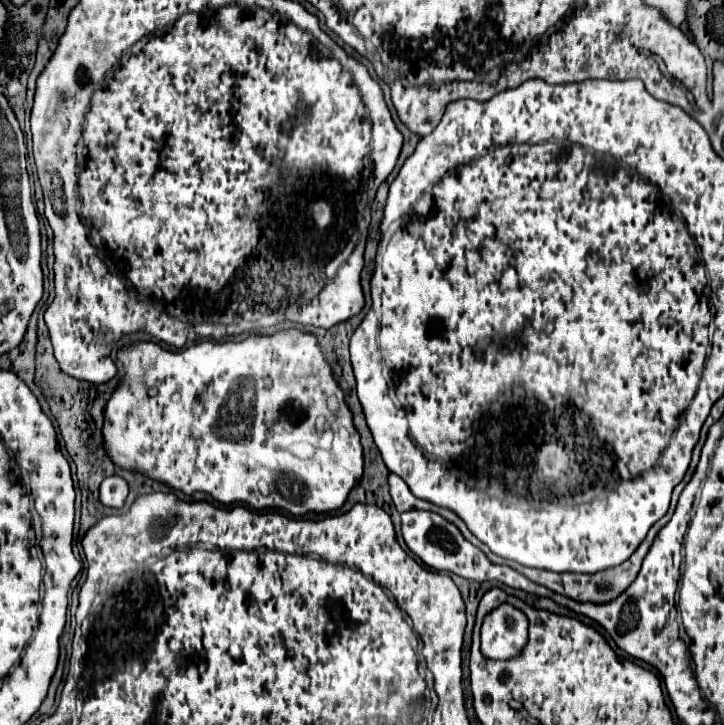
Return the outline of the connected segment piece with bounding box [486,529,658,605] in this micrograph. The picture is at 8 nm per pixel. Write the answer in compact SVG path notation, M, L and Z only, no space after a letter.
M654 529L654 531L652 531L652 533L642 541L642 545L638 547L638 551L636 551L636 553L634 553L626 563L622 563L620 567L612 567L612 569L606 569L606 571L596 571L596 573L590 573L590 575L566 575L566 573L562 573L562 575L554 575L552 571L534 571L534 569L530 569L530 567L522 567L520 563L514 563L514 561L502 559L502 557L494 555L490 549L486 551L486 557L488 557L492 563L500 563L500 565L508 565L508 567L512 567L512 569L518 569L518 571L520 571L522 575L526 575L530 581L540 583L540 585L552 589L554 593L566 595L566 597L570 597L570 599L574 599L574 601L606 605L606 603L612 603L614 599L618 599L618 597L620 597L628 587L630 587L630 583L636 579L636 575L638 575L638 571L640 571L640 567L642 567L642 561L644 561L646 553L648 553L648 549L650 549L650 545L652 545L652 537L654 537L656 531L658 531L658 529Z

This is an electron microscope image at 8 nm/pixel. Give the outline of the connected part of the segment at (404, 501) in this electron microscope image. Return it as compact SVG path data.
M390 475L390 495L392 495L392 501L398 509L398 513L404 513L404 511L412 511L412 509L424 509L424 511L434 511L438 515L444 517L446 509L438 507L438 505L432 505L428 501L422 501L414 495L410 495L410 489L406 487L406 483L402 483L402 479L398 479L398 475Z

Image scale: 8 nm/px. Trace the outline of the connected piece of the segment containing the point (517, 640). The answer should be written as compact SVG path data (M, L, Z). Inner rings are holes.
M502 603L484 617L480 641L486 659L516 659L528 643L528 619L516 607Z

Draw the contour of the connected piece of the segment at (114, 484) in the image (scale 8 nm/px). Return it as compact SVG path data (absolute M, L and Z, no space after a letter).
M106 477L100 485L100 501L106 507L122 509L128 495L128 485L122 477Z

